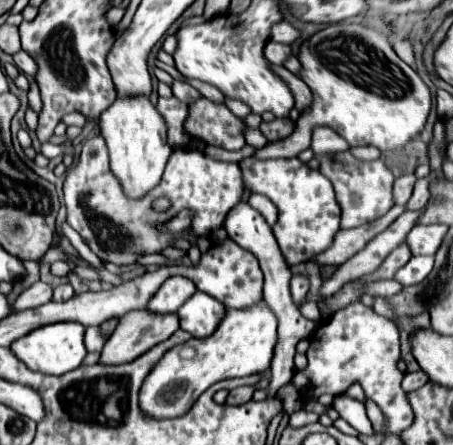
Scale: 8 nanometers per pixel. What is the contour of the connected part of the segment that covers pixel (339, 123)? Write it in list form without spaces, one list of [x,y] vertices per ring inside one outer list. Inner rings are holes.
[[[338,23],[330,25],[316,35],[312,35],[300,49],[300,63],[302,71],[298,77],[302,77],[308,87],[314,93],[314,101],[306,113],[300,115],[296,121],[296,129],[290,137],[284,139],[284,147],[276,149],[272,153],[274,157],[294,157],[300,151],[308,149],[308,139],[312,135],[314,125],[328,125],[332,127],[340,137],[348,141],[350,147],[358,145],[374,145],[380,151],[394,151],[406,147],[414,137],[418,137],[426,125],[430,107],[432,107],[432,95],[426,83],[420,79],[420,75],[408,67],[390,47],[388,39],[360,23]]]

